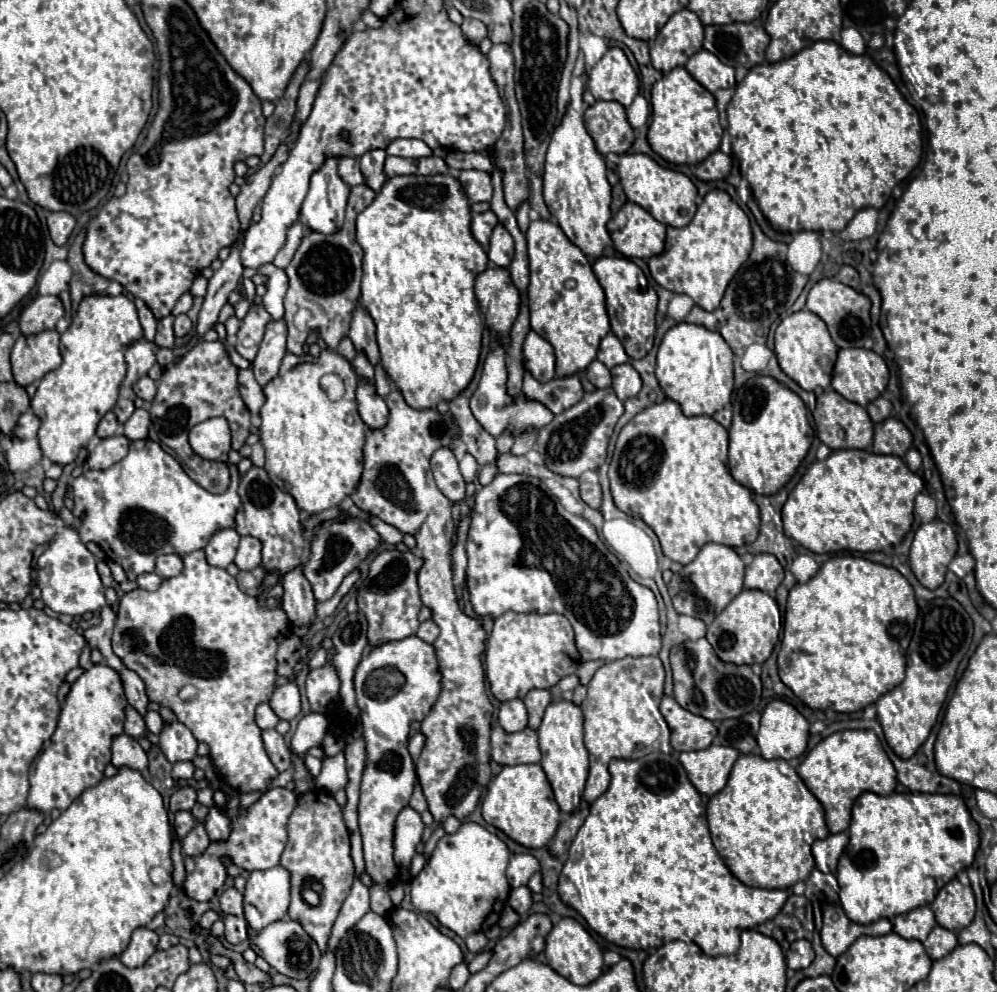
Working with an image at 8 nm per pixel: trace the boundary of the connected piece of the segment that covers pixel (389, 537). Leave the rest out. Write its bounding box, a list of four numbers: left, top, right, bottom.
[370,518,404,546]

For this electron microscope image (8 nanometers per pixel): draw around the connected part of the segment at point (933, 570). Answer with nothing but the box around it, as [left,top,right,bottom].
[910,520,958,590]

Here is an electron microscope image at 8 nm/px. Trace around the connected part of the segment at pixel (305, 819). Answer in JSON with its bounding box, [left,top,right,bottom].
[280,788,354,952]

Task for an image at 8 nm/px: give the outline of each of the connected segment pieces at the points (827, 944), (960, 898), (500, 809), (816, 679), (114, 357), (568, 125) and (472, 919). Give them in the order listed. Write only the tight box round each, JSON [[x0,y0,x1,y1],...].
[[822,904,892,958],[930,880,976,932],[482,764,560,848],[778,554,918,712],[32,294,142,466],[544,108,612,260],[412,822,510,938]]

